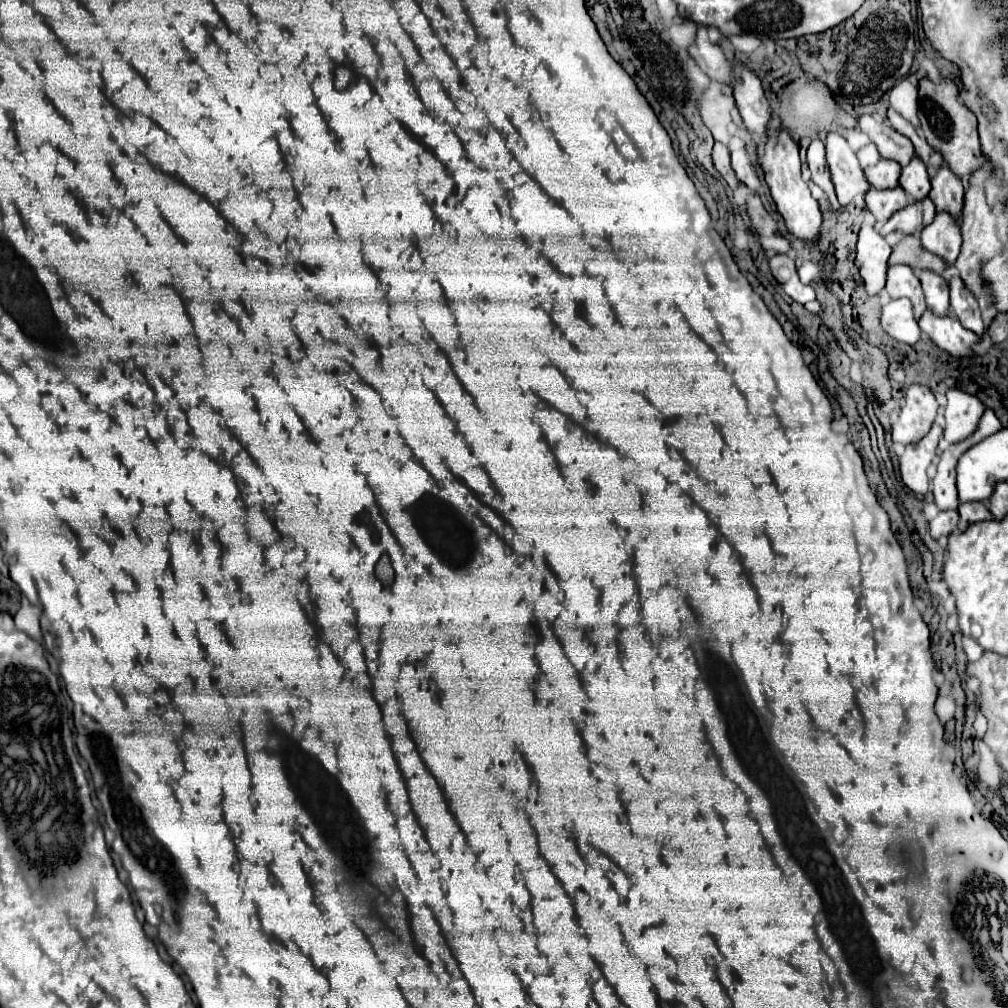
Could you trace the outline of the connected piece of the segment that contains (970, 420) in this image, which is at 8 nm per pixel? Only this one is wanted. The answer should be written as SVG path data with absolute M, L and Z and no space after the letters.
M961 389L947 391L945 407L945 439L949 443L963 441L975 431L979 417L983 415L983 403Z

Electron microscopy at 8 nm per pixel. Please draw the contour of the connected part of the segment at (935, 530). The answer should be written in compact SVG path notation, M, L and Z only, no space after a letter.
M949 509L949 511L941 511L935 519L929 521L929 529L931 529L931 537L939 539L943 535L951 535L957 529L959 523L959 513L957 509Z

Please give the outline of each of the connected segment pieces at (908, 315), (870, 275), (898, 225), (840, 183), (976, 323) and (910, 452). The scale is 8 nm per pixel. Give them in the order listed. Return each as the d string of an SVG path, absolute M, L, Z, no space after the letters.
M897 299L883 305L881 325L893 339L907 345L915 345L921 337L921 329L913 315L913 305L907 299Z
M871 225L861 227L857 239L855 265L859 267L859 273L865 281L865 289L869 295L879 295L885 289L889 255L891 247L887 245L887 241Z
M925 197L923 201L915 201L909 203L905 209L899 209L883 227L881 227L881 235L887 235L891 231L903 231L907 235L919 233L925 225L929 225L935 217L935 205L929 197Z
M827 133L825 137L827 165L831 171L831 181L837 191L841 205L849 205L857 195L865 195L869 183L863 175L857 155L847 145L847 141L837 133Z
M959 275L949 277L949 289L951 289L951 311L955 313L955 317L969 331L983 335L985 323L981 317L981 307L975 301L975 297L971 297L971 293L967 291L967 287L963 285Z
M933 423L931 431L921 441L907 445L905 453L899 457L901 479L915 493L921 493L921 495L927 493L927 487L929 487L927 467L935 457L935 447L939 443L941 433L943 429L937 423Z

